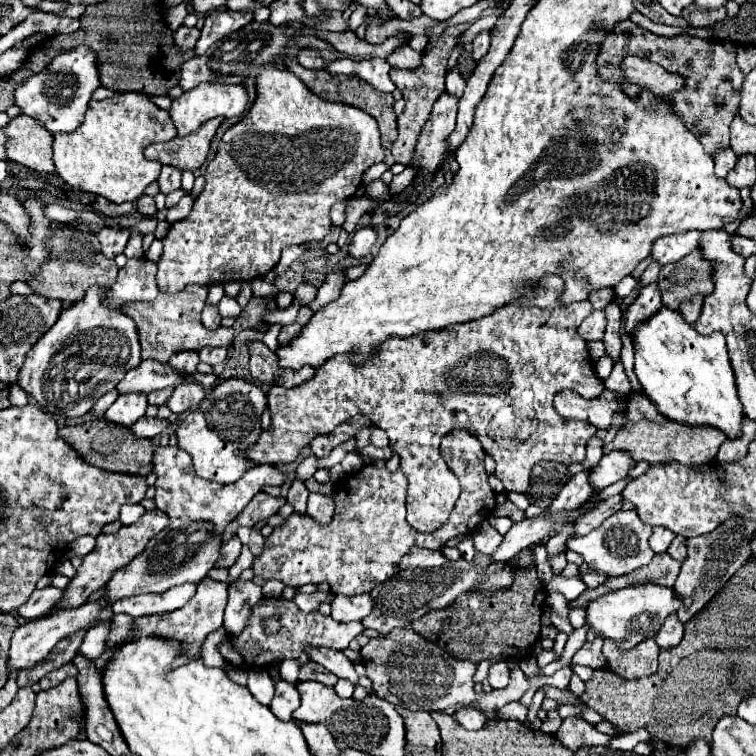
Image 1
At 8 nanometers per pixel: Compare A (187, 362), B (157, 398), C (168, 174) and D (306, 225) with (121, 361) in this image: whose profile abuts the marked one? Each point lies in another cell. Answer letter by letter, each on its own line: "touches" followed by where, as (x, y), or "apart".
A: apart
B: apart
C: apart
D: touches (155, 277)

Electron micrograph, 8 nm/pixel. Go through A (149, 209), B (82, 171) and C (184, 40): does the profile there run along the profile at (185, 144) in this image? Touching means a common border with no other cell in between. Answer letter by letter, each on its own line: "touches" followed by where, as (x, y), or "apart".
A: apart
B: touches (153, 143)
C: apart

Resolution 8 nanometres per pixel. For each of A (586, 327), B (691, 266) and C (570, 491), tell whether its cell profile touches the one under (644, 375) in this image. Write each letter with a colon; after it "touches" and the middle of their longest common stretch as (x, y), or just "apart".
A: apart
B: touches (670, 307)
C: apart

